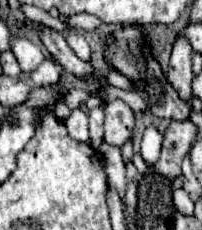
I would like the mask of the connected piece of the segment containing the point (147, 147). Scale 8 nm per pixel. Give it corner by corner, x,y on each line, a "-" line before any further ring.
147,126
143,140
141,140
141,156
145,162
155,162
163,148
163,132
157,126

